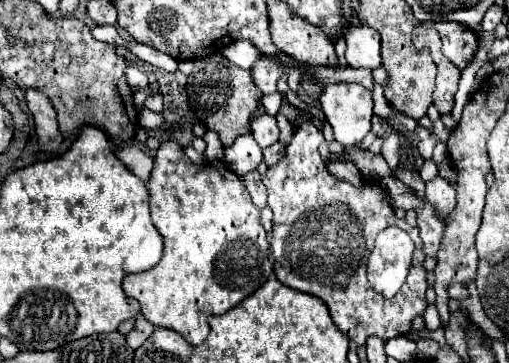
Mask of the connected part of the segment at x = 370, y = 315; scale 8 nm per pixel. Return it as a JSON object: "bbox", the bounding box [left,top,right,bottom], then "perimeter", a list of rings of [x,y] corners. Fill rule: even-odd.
{"bbox":[263,120,427,346],"perimeter":[[[307,120],[295,134],[291,144],[285,148],[285,156],[269,166],[269,170],[263,174],[263,184],[269,194],[269,206],[273,210],[273,236],[271,236],[271,252],[275,256],[275,276],[281,284],[295,288],[299,292],[313,294],[321,298],[333,322],[339,326],[339,330],[349,336],[355,344],[363,346],[369,336],[379,336],[383,340],[403,336],[411,330],[413,320],[417,316],[425,314],[427,300],[425,300],[425,290],[427,290],[427,272],[423,268],[423,242],[419,238],[419,230],[409,226],[405,220],[397,218],[391,204],[389,196],[383,192],[383,188],[375,182],[363,180],[361,186],[335,180],[325,164],[323,158],[319,156],[319,144],[323,142],[323,134]],[[387,226],[399,226],[409,232],[409,236],[415,242],[415,256],[413,256],[413,268],[409,270],[409,276],[401,290],[393,298],[385,298],[377,294],[369,282],[367,282],[367,260],[375,248],[375,236]]]}

